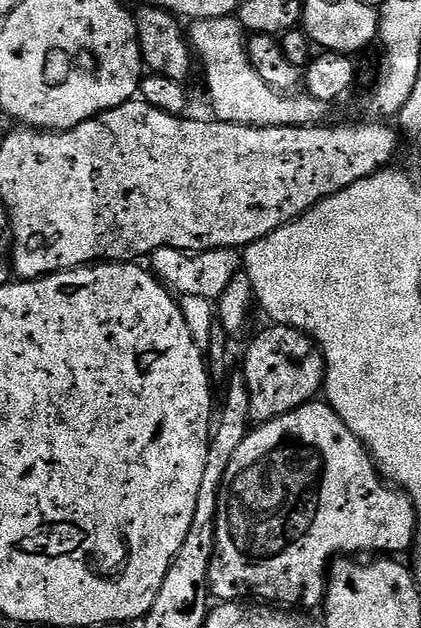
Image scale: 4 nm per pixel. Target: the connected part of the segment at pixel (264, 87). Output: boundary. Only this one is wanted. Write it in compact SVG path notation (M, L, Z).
M239 17L198 18L191 23L190 41L195 55L204 64L204 82L212 101L215 121L235 126L318 126L331 116L333 107L327 102L315 102L307 96L279 94L250 64L248 38Z

